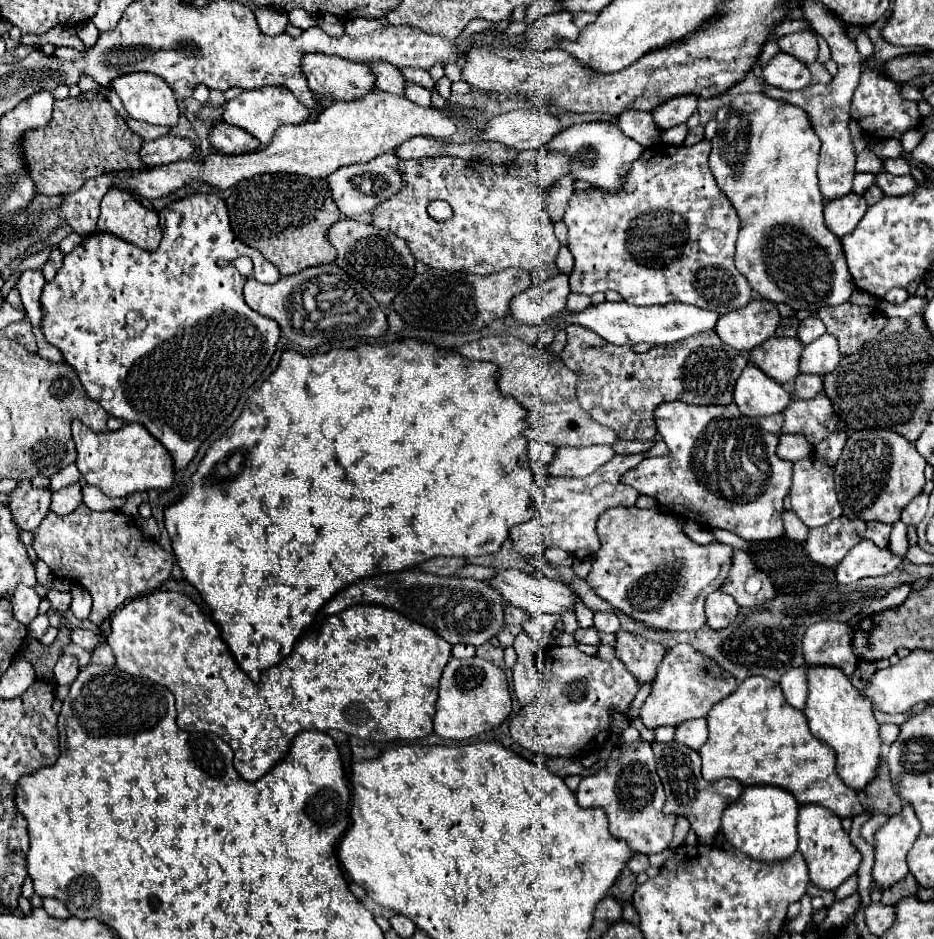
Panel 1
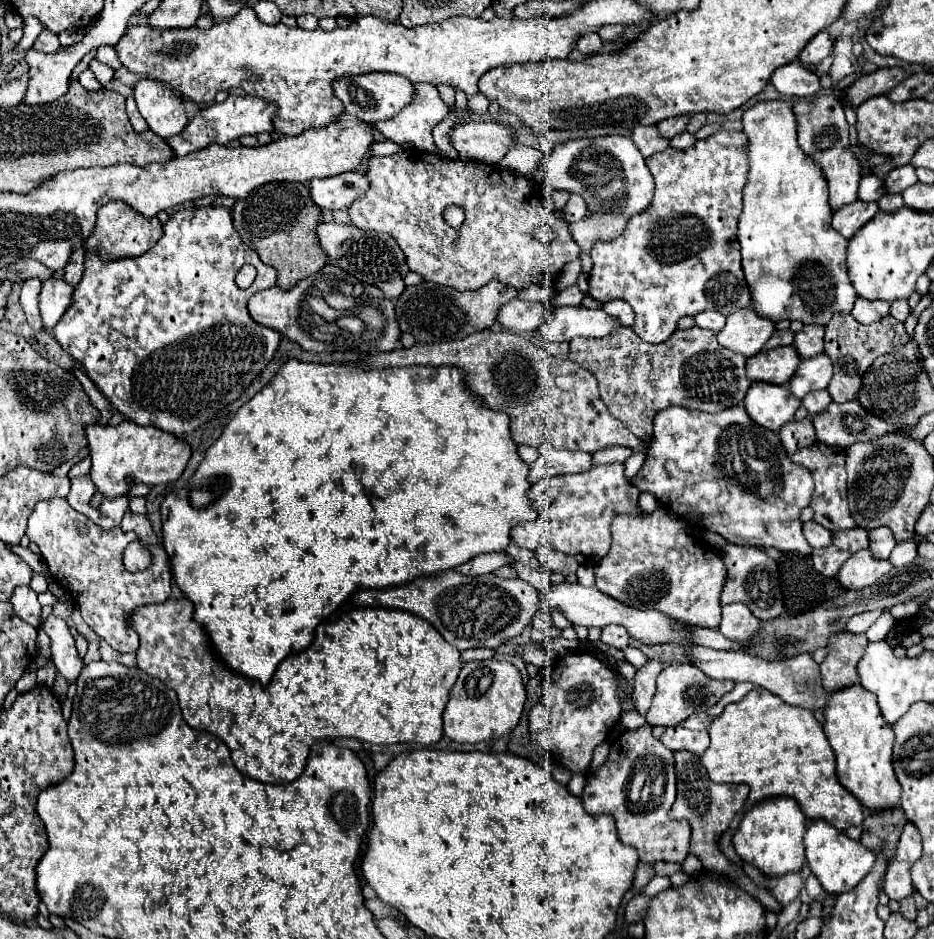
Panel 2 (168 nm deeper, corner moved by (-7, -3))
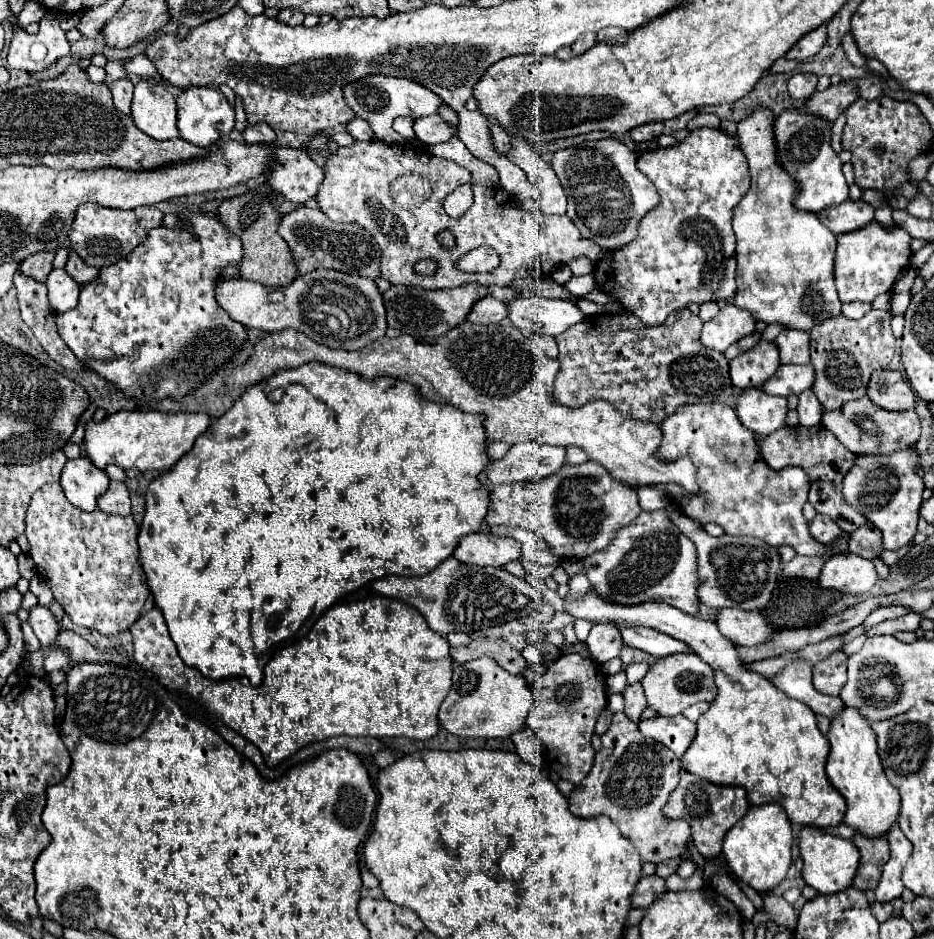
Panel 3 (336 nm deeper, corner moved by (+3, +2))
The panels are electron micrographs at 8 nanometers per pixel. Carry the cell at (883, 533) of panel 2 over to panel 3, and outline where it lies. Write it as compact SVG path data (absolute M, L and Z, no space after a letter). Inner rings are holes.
M867 523L863 525L861 529L855 529L851 535L849 535L849 547L847 547L851 553L859 555L859 557L865 557L865 559L873 559L877 557L881 551L883 551L883 545L881 545L881 531Z

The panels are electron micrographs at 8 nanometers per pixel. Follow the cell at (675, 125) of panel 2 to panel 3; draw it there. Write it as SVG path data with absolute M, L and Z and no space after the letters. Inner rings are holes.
M647 123L647 125L641 125L633 131L629 131L629 137L635 143L643 143L643 141L657 139L661 133L663 133L663 123Z

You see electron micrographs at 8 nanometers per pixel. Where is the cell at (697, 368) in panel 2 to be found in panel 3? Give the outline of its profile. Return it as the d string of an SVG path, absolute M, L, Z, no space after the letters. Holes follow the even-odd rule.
M687 307L677 309L677 313L669 313L667 321L663 321L659 327L641 325L641 321L633 317L633 313L591 315L581 321L581 325L573 325L573 329L567 329L565 333L555 337L559 345L557 359L561 363L561 371L557 373L553 387L555 399L567 407L581 407L601 397L605 401L611 401L623 415L653 423L663 423L663 419L673 415L675 409L685 403L727 403L733 393L733 385L729 379L729 361L723 353L703 347L699 339L701 327L703 321Z

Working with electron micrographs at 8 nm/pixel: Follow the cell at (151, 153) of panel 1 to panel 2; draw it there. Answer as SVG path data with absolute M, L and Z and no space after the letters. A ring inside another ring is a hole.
M229 96L225 102L221 104L211 104L209 108L201 110L187 126L181 134L177 136L171 136L167 140L171 152L175 158L179 156L185 156L189 152L195 152L195 150L201 150L203 146L209 146L209 144L227 144L231 140L237 140L241 136L247 136L247 134L275 134L275 104L269 104L267 100L263 98L255 98L255 96Z

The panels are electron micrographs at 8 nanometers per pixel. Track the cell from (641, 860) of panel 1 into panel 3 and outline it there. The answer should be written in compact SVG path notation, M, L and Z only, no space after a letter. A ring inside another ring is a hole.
M679 857L679 859L673 859L673 861L665 861L665 863L659 863L657 865L657 875L659 877L669 877L669 875L673 875L675 871L677 871L677 867L679 867L679 863L683 861L683 857Z

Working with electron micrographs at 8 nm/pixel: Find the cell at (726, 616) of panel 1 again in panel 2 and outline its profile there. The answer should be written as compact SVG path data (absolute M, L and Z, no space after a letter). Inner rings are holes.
M727 604L723 606L723 620L719 626L719 632L727 636L729 640L749 640L759 630L761 620L751 614L751 610L745 604Z

